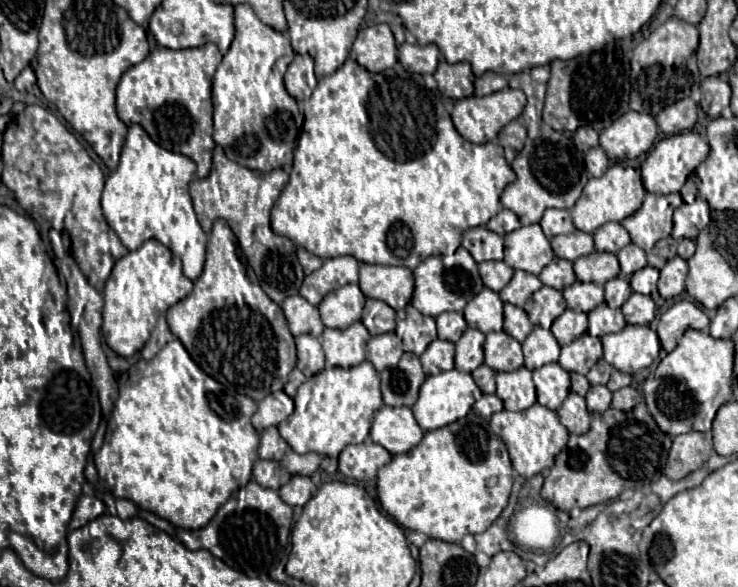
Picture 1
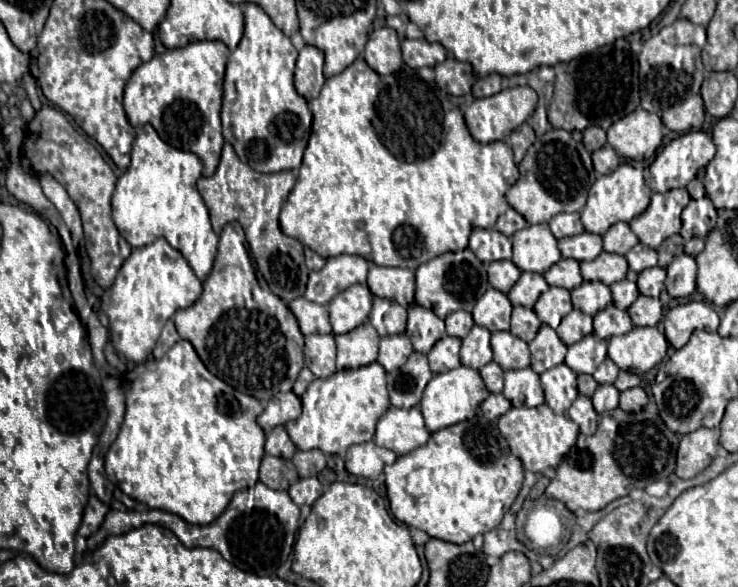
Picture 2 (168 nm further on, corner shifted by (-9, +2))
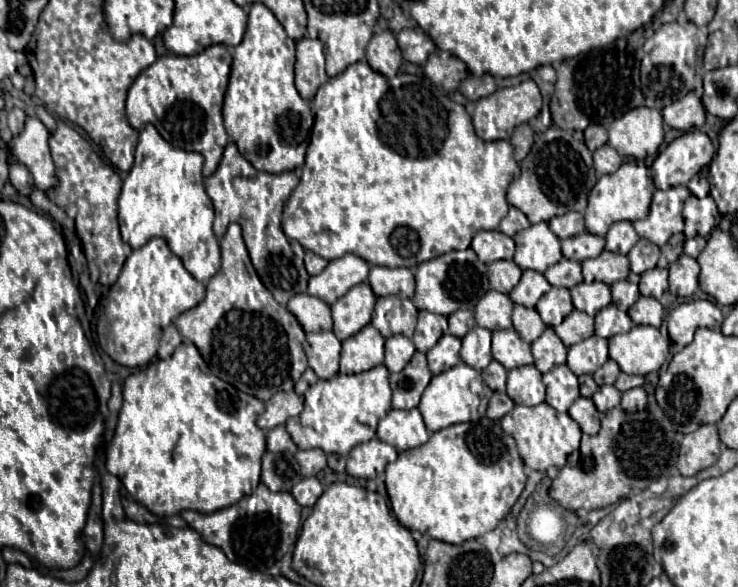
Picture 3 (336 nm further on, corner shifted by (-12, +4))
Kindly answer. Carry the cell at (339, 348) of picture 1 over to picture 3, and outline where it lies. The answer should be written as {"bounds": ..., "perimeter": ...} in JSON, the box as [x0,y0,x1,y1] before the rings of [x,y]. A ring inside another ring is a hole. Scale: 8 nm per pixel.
{"bounds":[340,326,384,374],"perimeter":[[[364,326],[364,330],[342,342],[342,358],[340,372],[342,374],[358,374],[370,370],[384,360],[384,338],[372,326]]]}

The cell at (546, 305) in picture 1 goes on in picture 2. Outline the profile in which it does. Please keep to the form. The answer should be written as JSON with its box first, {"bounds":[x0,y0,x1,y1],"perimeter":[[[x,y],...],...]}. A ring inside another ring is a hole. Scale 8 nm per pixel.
{"bounds":[535,288,573,328],"perimeter":[[[549,288],[547,292],[543,292],[535,304],[535,314],[539,316],[539,320],[551,328],[557,328],[561,318],[567,316],[573,310],[571,304],[571,296],[569,290],[565,288]]]}

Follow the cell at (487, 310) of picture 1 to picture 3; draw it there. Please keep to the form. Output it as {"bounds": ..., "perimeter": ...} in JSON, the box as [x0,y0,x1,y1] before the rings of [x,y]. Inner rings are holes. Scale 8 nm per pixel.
{"bounds":[476,290,514,330],"perimeter":[[[488,290],[488,294],[484,294],[484,298],[480,298],[480,302],[476,304],[476,324],[488,330],[502,330],[502,328],[512,328],[512,308],[514,302],[510,300],[508,294],[496,292],[496,290]]]}

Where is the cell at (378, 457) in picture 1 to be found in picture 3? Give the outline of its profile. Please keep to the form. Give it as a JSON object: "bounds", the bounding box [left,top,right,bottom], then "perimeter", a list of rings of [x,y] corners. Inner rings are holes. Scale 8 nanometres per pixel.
{"bounds":[346,438,398,478],"perimeter":[[[372,438],[364,444],[358,444],[352,448],[346,464],[346,472],[354,478],[378,478],[386,464],[394,462],[398,458],[398,452],[380,442],[378,438]]]}

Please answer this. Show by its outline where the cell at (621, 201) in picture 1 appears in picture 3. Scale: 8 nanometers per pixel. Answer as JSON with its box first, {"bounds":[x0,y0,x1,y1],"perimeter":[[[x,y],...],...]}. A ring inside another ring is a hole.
{"bounds":[586,160,654,236],"perimeter":[[[635,160],[622,164],[614,174],[606,174],[602,176],[596,186],[590,192],[588,198],[588,208],[586,208],[586,230],[590,234],[598,234],[598,236],[606,236],[610,224],[618,222],[618,220],[640,220],[648,216],[648,208],[650,208],[650,200],[654,194],[654,184],[648,178],[648,168],[643,162]]]}

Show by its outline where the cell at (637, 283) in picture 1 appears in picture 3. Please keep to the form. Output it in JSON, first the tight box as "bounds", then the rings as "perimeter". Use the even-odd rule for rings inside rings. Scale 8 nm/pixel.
{"bounds":[640,268,668,298],"perimeter":[[[652,268],[640,276],[640,294],[658,298],[668,288],[668,270],[666,268]]]}

